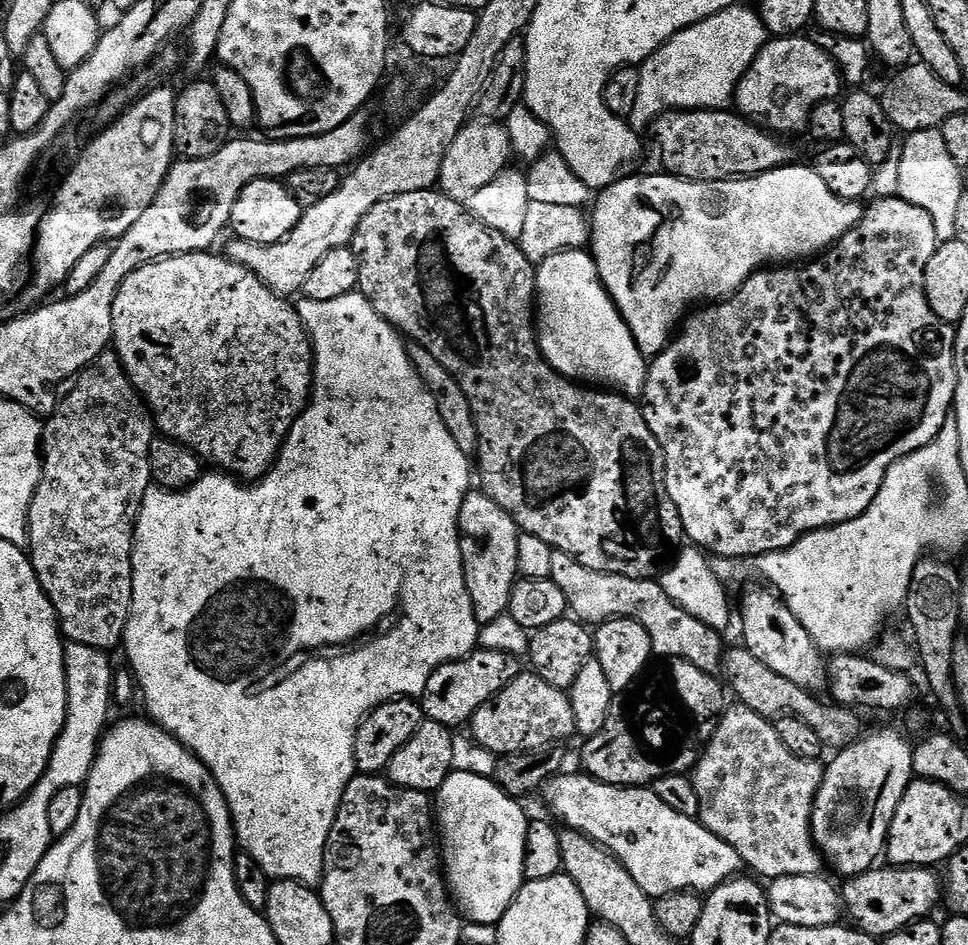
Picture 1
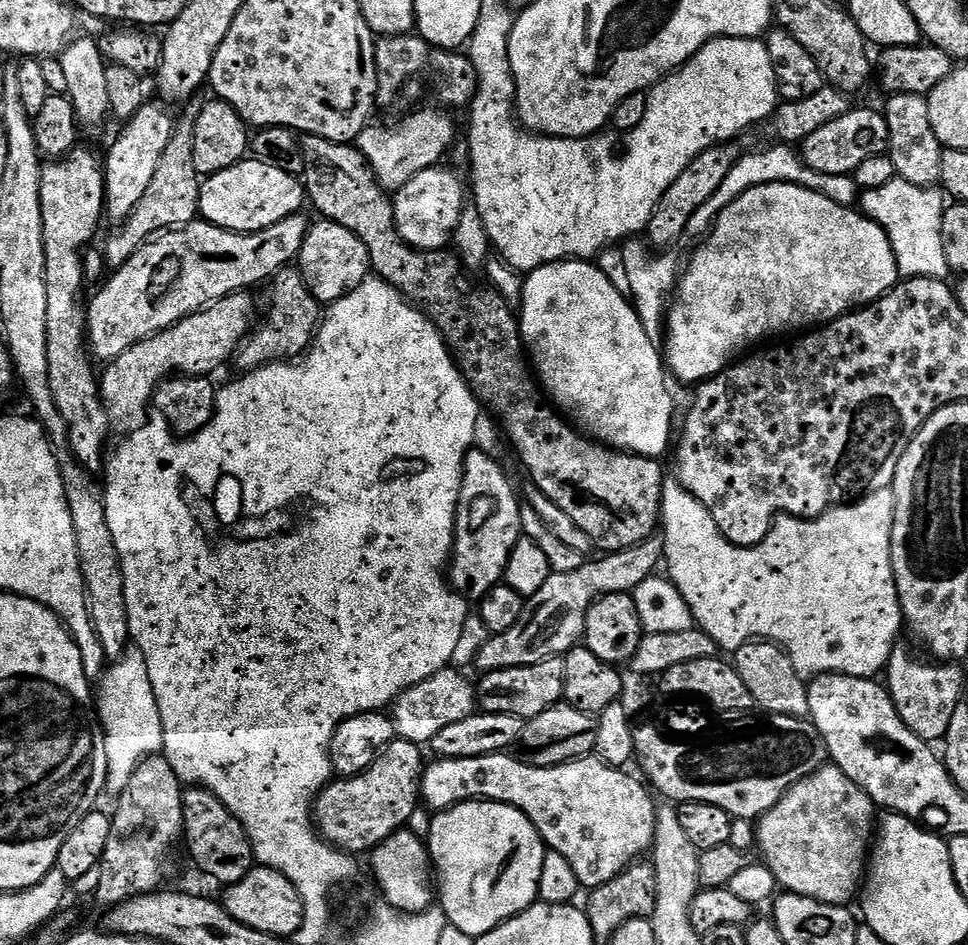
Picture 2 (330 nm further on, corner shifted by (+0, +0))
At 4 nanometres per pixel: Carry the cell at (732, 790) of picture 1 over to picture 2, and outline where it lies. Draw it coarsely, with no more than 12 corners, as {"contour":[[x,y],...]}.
{"contour":[[829,762],[760,817],[785,893],[851,905],[878,809]]}

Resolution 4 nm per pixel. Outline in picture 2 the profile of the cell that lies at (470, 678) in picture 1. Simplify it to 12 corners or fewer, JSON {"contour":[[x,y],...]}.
{"contour":[[552,656],[485,672],[483,711],[527,722],[563,701],[566,670]]}

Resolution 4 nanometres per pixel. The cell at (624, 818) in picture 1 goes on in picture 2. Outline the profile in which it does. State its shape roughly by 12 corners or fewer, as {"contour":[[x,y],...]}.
{"contour":[[436,758],[433,813],[512,804],[591,890],[652,847],[658,807],[599,758]]}

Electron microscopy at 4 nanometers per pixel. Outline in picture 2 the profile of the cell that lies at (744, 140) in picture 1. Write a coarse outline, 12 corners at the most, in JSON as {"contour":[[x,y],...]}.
{"contour":[[853,107],[810,134],[804,165],[826,178],[888,151],[883,111]]}

